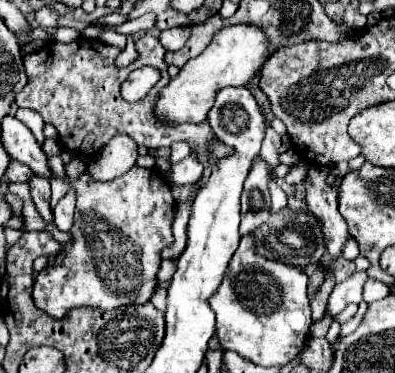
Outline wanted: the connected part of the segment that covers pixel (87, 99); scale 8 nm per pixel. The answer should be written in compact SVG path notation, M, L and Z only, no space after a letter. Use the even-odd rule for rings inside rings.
M152 34L138 36L136 50L140 52L140 58L128 68L118 70L114 66L116 46L104 44L100 40L90 40L84 36L80 36L70 44L46 42L34 54L24 56L28 84L16 96L16 104L20 108L36 110L44 118L44 122L50 122L58 130L58 140L62 150L86 158L96 156L116 134L126 134L138 146L146 146L146 148L162 148L162 146L172 146L174 142L188 142L190 146L208 150L208 140L214 138L214 134L206 122L184 124L184 126L160 126L160 122L154 122L152 98L156 98L156 94L170 82L164 64L166 50ZM142 66L158 68L162 78L148 92L148 96L144 96L136 104L130 104L120 96L120 86L132 70Z

